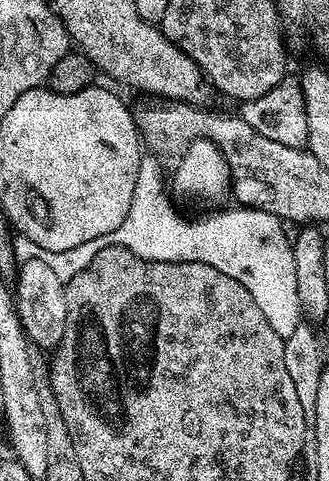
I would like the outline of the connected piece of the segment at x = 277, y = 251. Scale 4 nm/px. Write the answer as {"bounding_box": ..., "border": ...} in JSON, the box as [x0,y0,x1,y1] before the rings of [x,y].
{"bounding_box":[39,155,303,337],"border":[[[152,155],[142,156],[131,211],[127,211],[127,219],[123,219],[111,235],[91,239],[91,243],[82,243],[80,247],[62,253],[42,249],[39,255],[43,263],[47,263],[47,267],[51,267],[51,271],[55,271],[59,279],[66,283],[83,271],[83,267],[87,267],[99,251],[112,245],[123,247],[147,261],[199,261],[241,283],[251,293],[259,311],[263,311],[267,323],[271,323],[275,335],[289,337],[291,331],[303,324],[299,295],[295,291],[293,242],[290,234],[285,234],[286,226],[280,217],[258,209],[232,207],[207,218],[202,225],[196,225],[193,221],[177,217],[168,196],[167,177],[161,164]]]}

